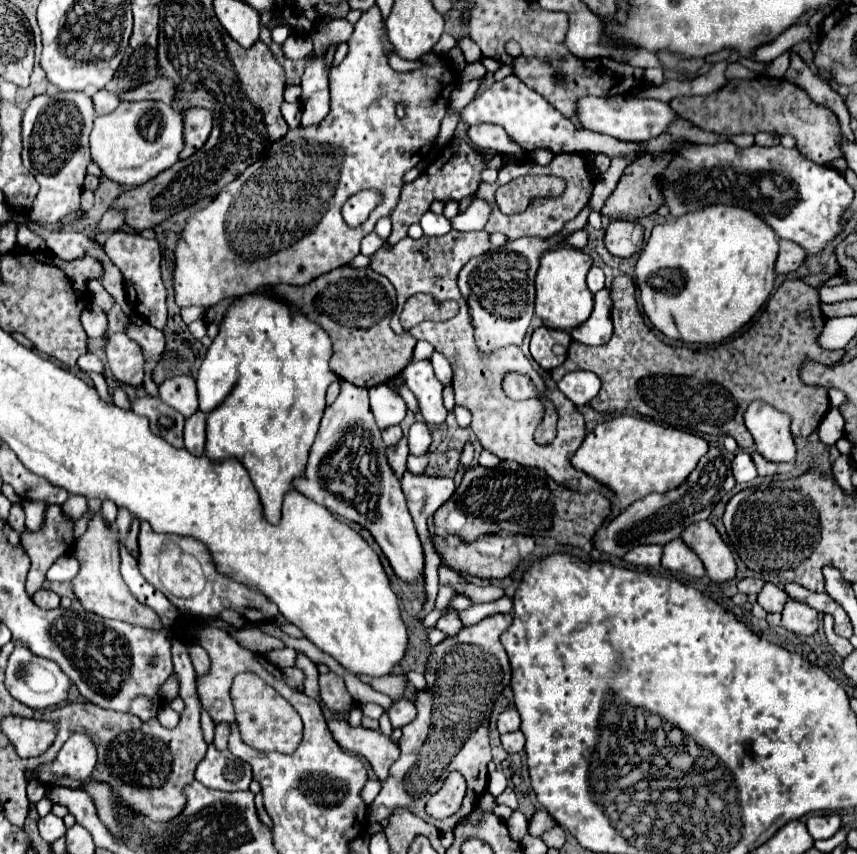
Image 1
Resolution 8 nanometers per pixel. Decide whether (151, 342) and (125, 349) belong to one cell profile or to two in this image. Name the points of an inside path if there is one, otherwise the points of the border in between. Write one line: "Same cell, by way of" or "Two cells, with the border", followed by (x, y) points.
Two cells, with the border (126, 333), (132, 340), (135, 340), (140, 345), (140, 348), (143, 348), (143, 355), (145, 360), (145, 377), (143, 379), (142, 385)

